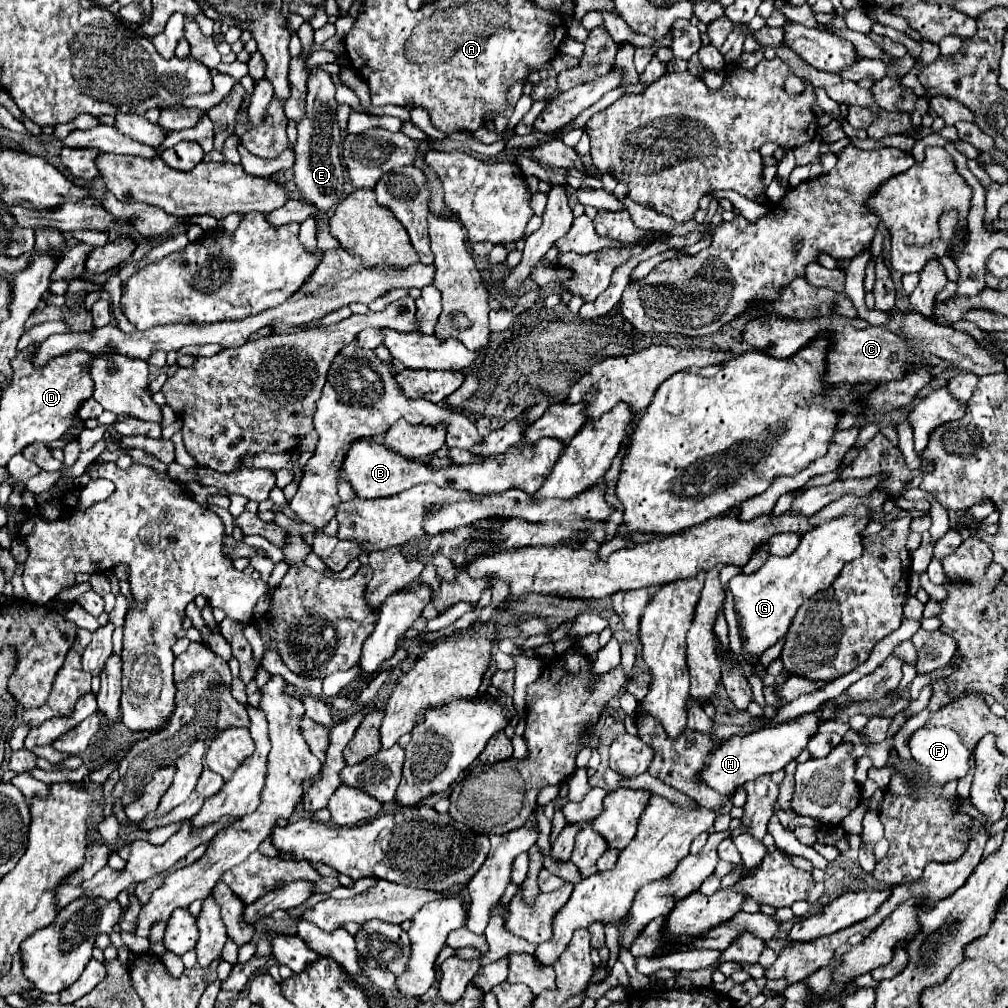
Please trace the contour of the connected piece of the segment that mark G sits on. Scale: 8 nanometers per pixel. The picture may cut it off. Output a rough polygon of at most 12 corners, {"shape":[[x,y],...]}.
{"shape":[[845,496],[809,518],[791,556],[729,588],[761,656],[797,610],[863,554],[883,500]]}

